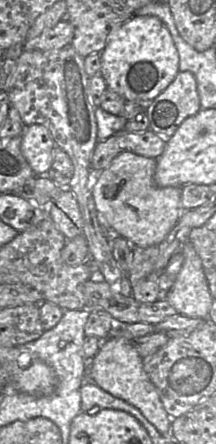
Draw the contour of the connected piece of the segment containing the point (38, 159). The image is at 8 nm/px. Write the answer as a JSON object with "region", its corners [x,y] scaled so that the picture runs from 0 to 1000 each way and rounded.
{"region":[[[199,282],[116,284],[93,338],[162,394],[218,394],[245,367],[255,320]]]}

